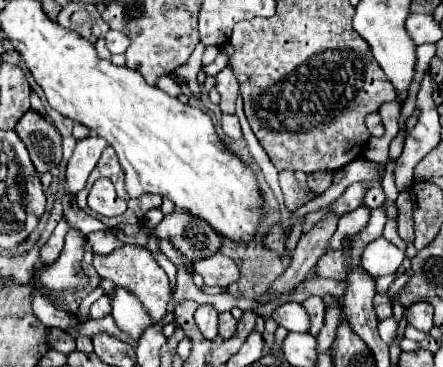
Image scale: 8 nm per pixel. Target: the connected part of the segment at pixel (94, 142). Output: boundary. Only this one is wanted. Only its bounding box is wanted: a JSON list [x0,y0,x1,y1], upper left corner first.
[65,133,107,193]

